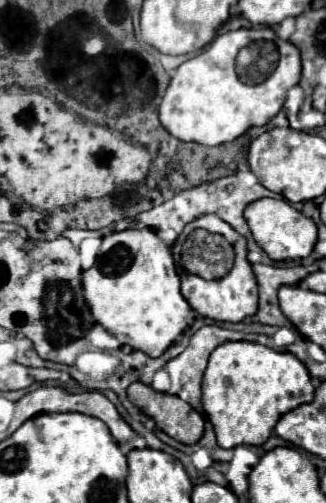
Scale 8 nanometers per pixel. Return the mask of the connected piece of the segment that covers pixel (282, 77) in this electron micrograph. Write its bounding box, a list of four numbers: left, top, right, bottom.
[160,27,300,147]

